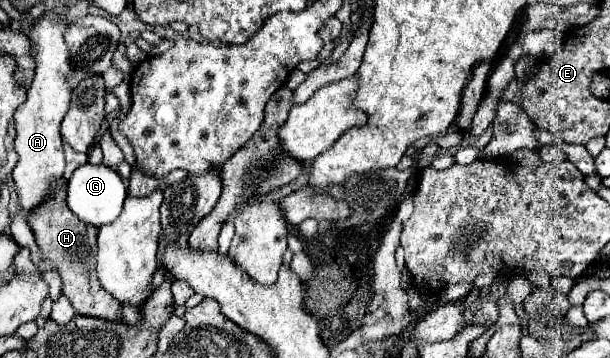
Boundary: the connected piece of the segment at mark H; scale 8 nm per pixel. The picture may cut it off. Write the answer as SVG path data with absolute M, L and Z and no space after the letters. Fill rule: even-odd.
M65 184L55 192L55 196L43 202L31 212L31 230L37 238L37 246L47 260L53 262L55 270L63 280L63 294L71 300L73 308L81 316L95 316L109 322L121 320L121 304L115 302L101 286L95 276L95 256L97 256L97 228L81 222L65 204Z

